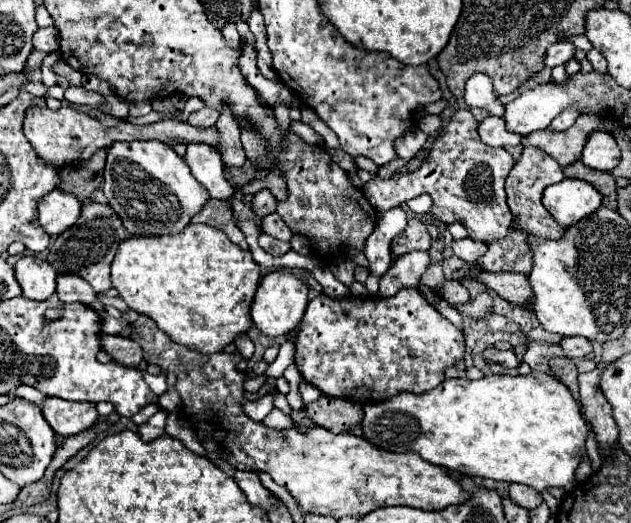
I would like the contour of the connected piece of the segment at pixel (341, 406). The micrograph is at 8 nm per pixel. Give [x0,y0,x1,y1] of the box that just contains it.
[307,396,363,434]

